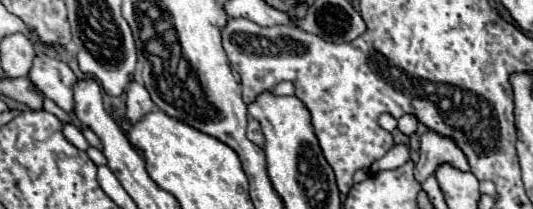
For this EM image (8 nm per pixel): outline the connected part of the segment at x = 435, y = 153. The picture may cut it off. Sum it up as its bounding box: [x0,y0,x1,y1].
[414,131,470,183]

